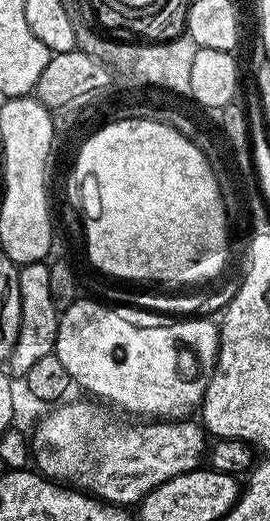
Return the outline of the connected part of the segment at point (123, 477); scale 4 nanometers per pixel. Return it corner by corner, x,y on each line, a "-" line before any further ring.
78,399
75,403
59,402
53,409
47,410
50,412
35,425
34,435
32,431
29,436
33,466
46,478
81,489
104,503
137,505
145,495
152,493
152,489
164,485
164,481
172,481
172,477
180,477
203,466
208,455
208,435
201,422
150,421
147,422
147,427
129,427
128,424
121,423
113,415
115,412
107,409
101,402
86,399

